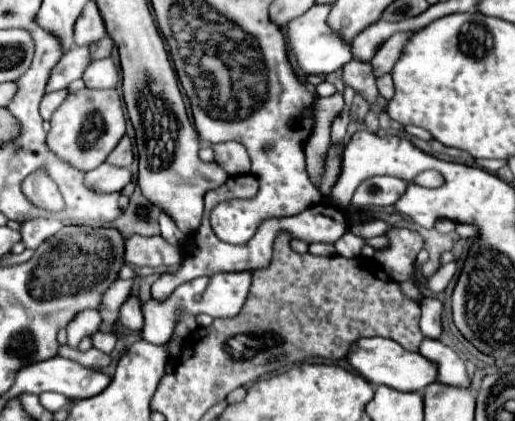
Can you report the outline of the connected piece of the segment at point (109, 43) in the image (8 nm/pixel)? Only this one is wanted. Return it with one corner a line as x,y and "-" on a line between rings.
104,36
102,40
98,40
98,42
90,44
92,60
96,60
96,58
106,58
106,56
110,56
112,48
114,48
114,40
112,40
110,36

